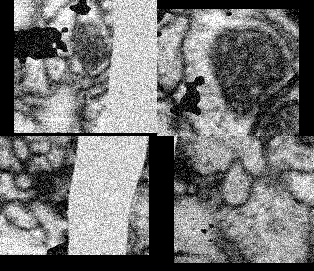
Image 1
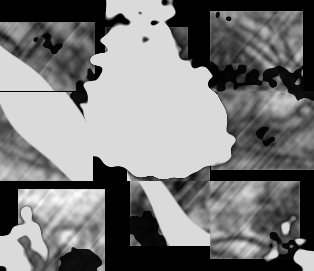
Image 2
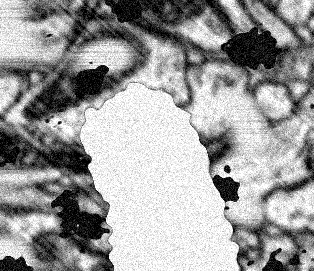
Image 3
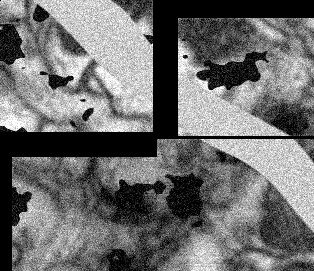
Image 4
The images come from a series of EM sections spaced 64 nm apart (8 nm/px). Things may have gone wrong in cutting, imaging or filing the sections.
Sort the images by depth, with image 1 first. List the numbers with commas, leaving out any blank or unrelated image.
1, 4, 2, 3

